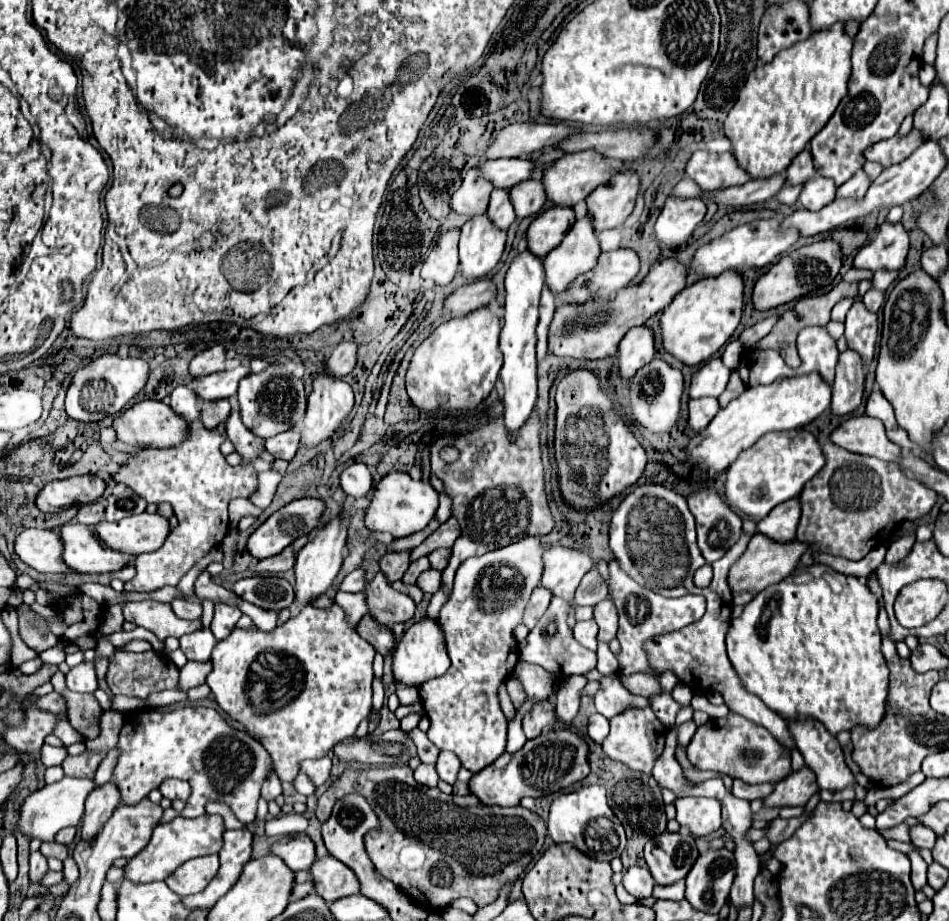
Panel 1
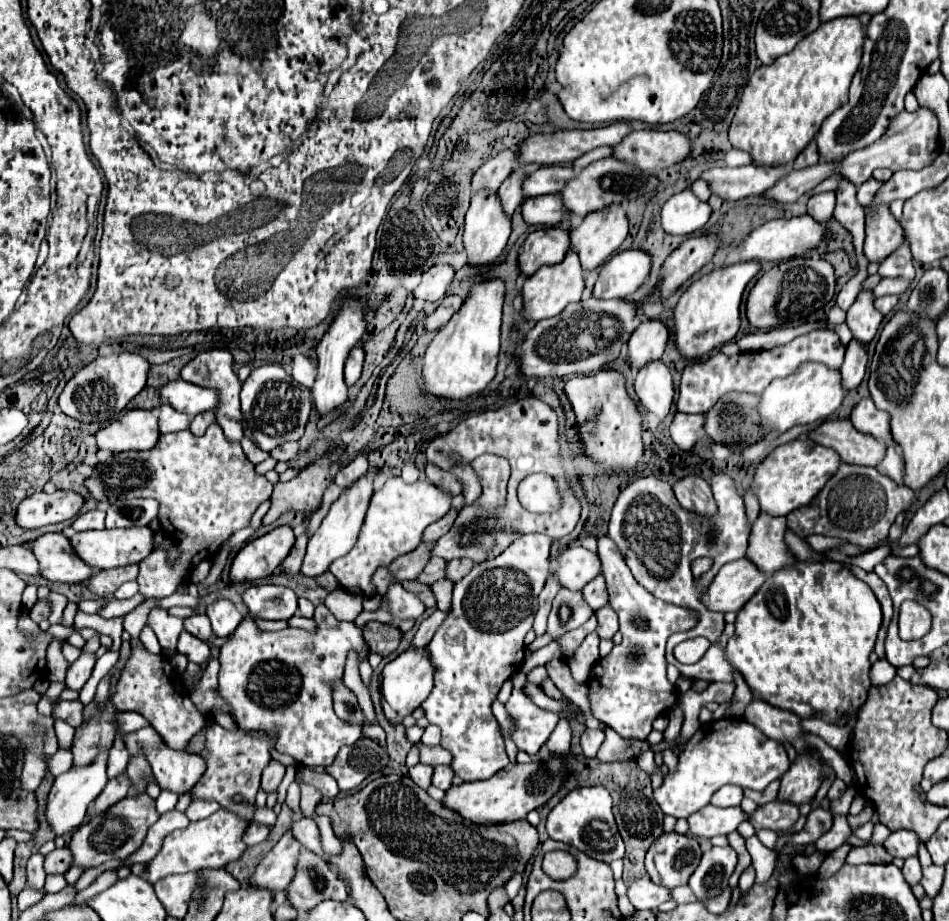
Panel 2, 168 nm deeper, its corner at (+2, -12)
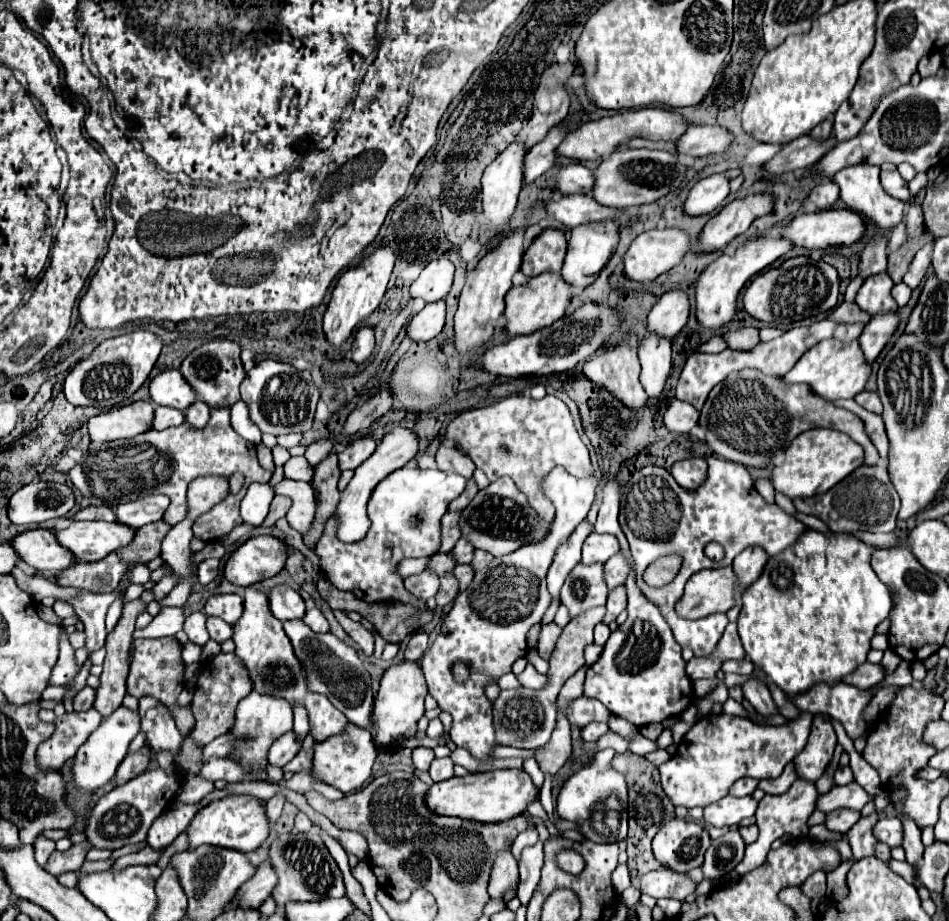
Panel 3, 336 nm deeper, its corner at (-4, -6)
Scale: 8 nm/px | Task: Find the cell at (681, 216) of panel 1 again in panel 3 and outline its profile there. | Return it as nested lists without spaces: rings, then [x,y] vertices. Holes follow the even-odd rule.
[[[724,172],[702,178],[692,186],[684,202],[684,212],[688,216],[710,214],[724,202],[728,194],[730,194],[730,178]]]

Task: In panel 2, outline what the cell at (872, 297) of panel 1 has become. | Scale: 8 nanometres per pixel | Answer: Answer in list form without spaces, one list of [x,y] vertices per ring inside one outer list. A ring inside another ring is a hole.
[[[882,296],[882,298],[876,298],[874,306],[876,306],[878,312],[888,314],[896,306],[896,302],[898,302],[898,296]]]

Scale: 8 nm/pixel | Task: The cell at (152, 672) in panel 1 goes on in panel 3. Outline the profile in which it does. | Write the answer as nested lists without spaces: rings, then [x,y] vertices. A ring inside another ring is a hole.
[[[166,636],[166,638],[146,638],[146,640],[134,640],[134,660],[130,666],[128,674],[128,692],[136,698],[142,696],[154,696],[162,704],[170,708],[174,714],[176,726],[182,732],[182,736],[188,736],[194,728],[194,716],[190,712],[190,706],[186,708],[176,708],[176,698],[184,688],[184,662],[182,662],[182,644],[176,642],[176,636]]]

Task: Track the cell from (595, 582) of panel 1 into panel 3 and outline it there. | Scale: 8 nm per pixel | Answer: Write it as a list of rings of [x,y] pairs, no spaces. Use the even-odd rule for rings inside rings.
[[[622,552],[614,554],[614,556],[606,562],[606,566],[604,566],[604,574],[606,574],[606,584],[608,584],[608,588],[612,590],[612,588],[616,588],[618,584],[624,584],[628,572],[630,572],[630,562],[628,562],[628,558],[626,558]]]

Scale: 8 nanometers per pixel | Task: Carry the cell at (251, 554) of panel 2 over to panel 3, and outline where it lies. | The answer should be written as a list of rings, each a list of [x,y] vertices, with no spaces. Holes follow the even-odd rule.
[[[256,536],[240,544],[224,564],[224,576],[234,586],[252,586],[276,576],[286,562],[286,548],[278,538]]]

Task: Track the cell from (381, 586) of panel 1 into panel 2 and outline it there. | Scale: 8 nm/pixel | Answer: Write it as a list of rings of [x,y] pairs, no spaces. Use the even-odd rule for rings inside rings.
[[[398,582],[388,586],[386,602],[394,620],[416,620],[426,610],[424,604],[412,592],[406,592]]]

